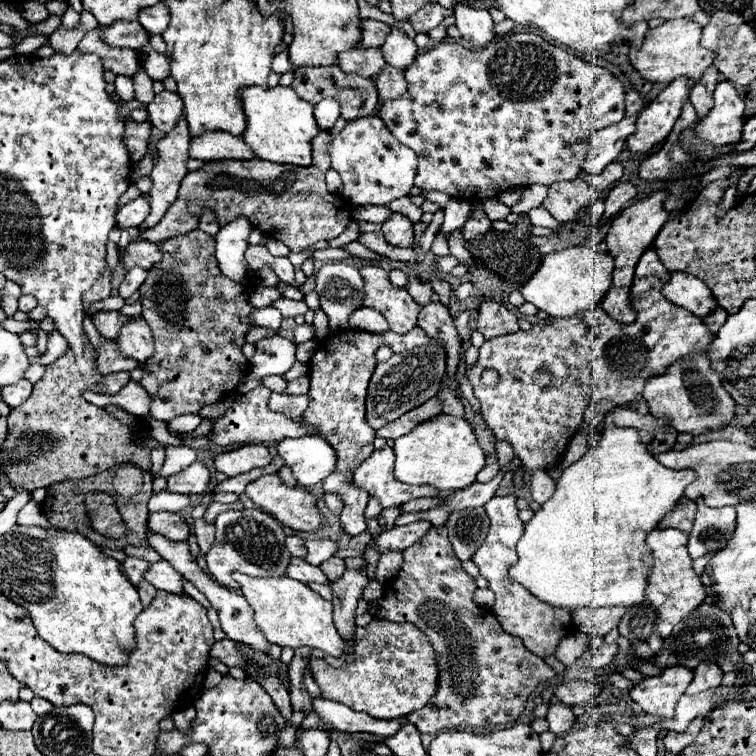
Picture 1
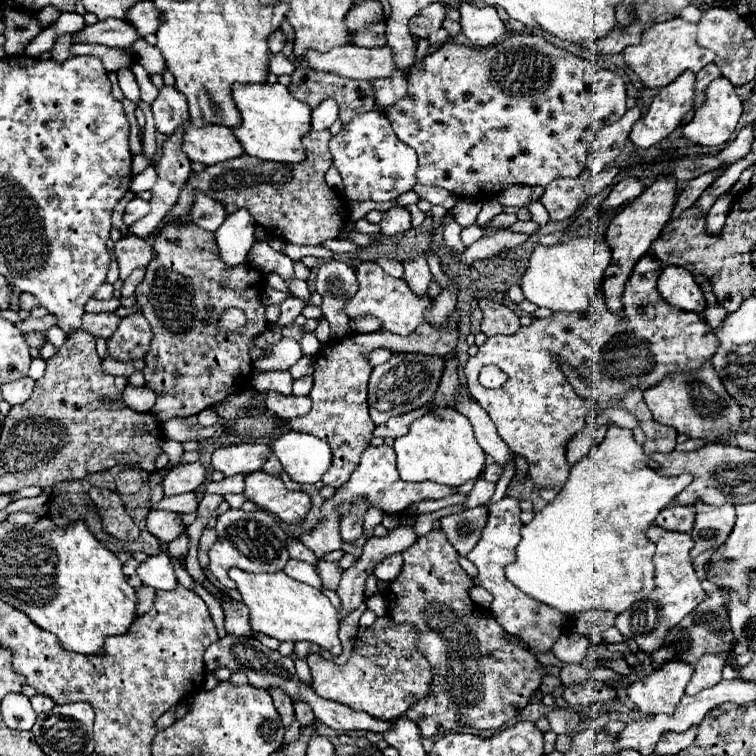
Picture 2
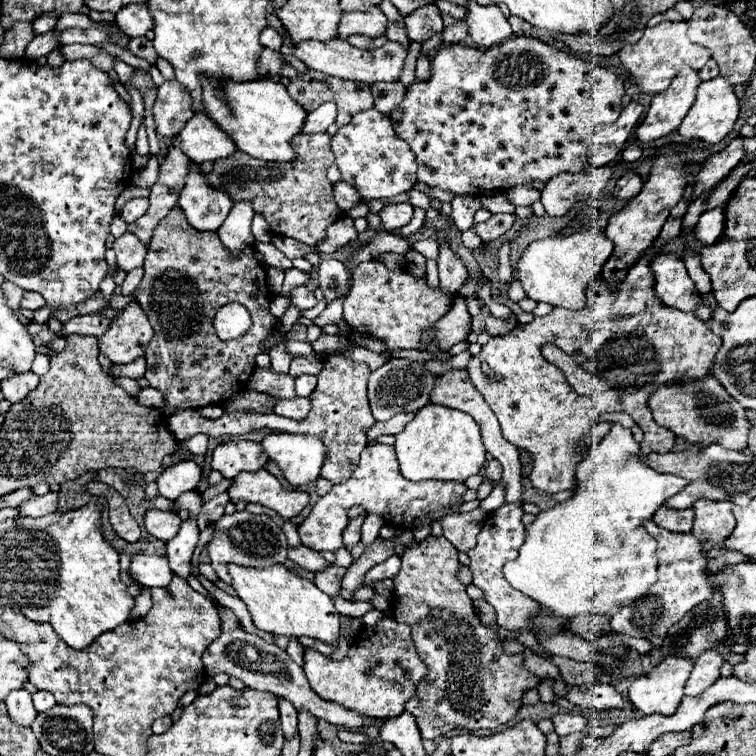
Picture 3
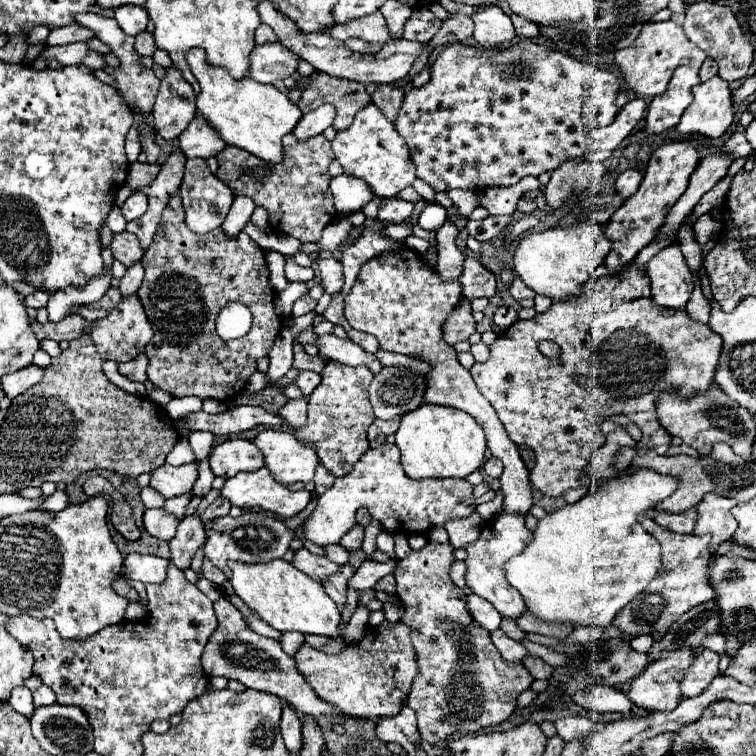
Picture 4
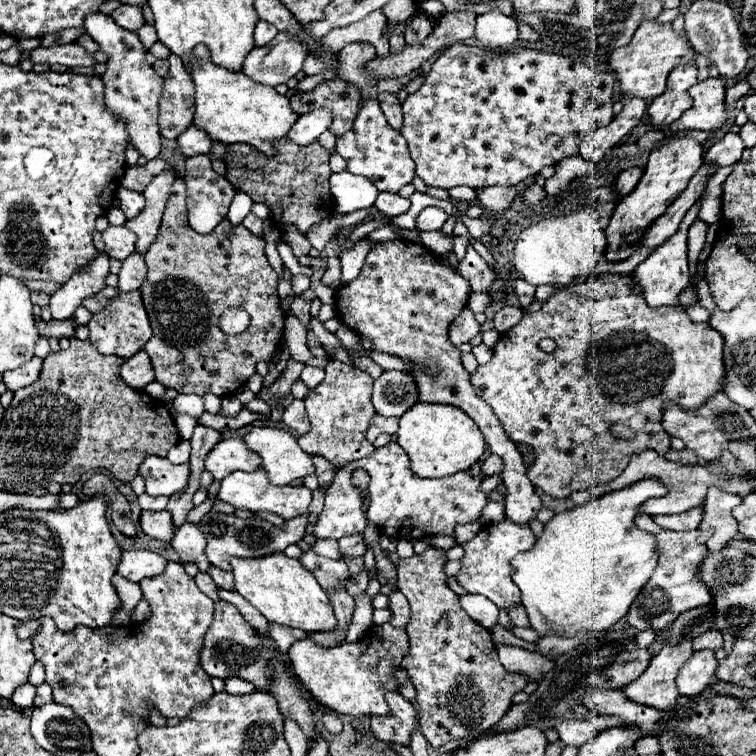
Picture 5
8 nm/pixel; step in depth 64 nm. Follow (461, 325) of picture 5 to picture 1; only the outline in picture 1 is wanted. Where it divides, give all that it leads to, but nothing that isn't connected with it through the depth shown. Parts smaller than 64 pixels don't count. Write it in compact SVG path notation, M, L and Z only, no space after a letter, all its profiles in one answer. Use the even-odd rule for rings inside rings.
M414 328L408 334L396 334L396 332L358 332L358 330L346 330L346 332L330 332L324 340L318 342L318 348L310 360L310 406L300 418L304 424L312 424L318 428L318 434L326 438L332 448L336 450L338 464L334 472L322 482L324 490L336 492L344 500L344 510L340 514L340 524L348 536L358 536L366 530L366 518L364 510L368 504L368 492L356 488L352 484L354 470L362 464L362 460L368 456L368 452L374 452L372 440L374 440L374 428L366 422L366 388L368 380L376 368L376 354L378 348L386 344L394 353L402 353L426 344L442 344L436 338L430 338L422 328Z

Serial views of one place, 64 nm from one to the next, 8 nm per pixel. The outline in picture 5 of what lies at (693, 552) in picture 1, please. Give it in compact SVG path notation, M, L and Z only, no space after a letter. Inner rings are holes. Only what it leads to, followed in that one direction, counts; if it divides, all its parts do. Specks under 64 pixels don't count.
M716 486L708 490L706 502L704 502L704 514L700 522L700 530L712 530L712 536L708 538L708 550L720 550L724 548L738 532L738 524L732 516L732 510L742 502L738 494L728 494Z

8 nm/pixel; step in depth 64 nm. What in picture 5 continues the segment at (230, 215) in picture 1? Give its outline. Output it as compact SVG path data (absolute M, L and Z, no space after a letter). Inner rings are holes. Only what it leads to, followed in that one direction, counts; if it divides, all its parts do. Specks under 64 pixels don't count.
M286 136L276 140L274 150L274 156L264 156L250 144L232 144L230 156L226 158L226 178L236 190L252 196L254 202L264 202L270 208L272 220L278 228L284 228L284 224L294 224L302 234L306 234L312 224L332 214L332 196L328 186L328 178L332 174L328 166L330 154L318 142L310 146L296 146Z

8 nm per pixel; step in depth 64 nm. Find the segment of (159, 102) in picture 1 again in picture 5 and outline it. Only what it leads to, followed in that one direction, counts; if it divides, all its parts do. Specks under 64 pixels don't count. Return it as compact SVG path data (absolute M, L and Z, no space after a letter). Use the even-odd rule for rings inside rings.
M170 54L170 72L166 76L164 94L160 100L158 126L164 138L178 138L190 124L194 116L194 84L190 74L184 70L180 56Z

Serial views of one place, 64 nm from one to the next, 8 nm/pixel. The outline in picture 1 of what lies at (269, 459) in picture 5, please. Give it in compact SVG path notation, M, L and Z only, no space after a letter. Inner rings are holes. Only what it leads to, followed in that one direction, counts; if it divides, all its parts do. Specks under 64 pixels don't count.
M322 436L284 438L276 450L300 486L322 482L336 466L334 448Z

